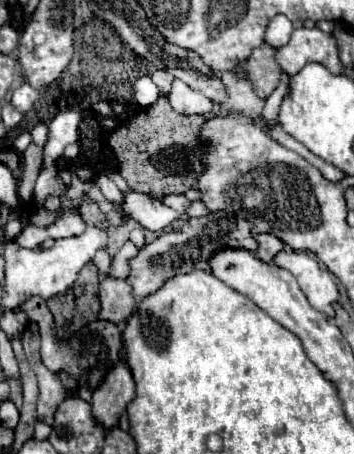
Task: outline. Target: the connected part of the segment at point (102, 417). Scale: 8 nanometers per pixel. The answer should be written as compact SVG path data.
M121 360L107 374L105 382L93 392L91 400L93 418L97 420L97 424L105 428L105 432L109 432L109 428L119 424L119 416L125 412L133 396L135 396L135 382L125 360Z

